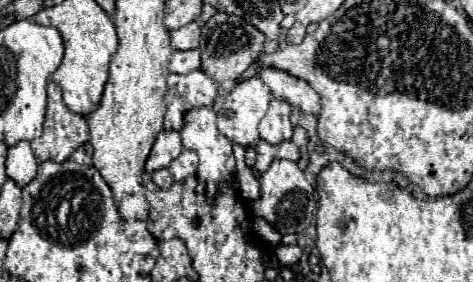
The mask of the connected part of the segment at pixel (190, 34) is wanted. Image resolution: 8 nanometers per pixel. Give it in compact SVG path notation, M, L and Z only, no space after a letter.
M191 22L191 24L171 32L171 48L173 50L199 48L199 38L201 38L201 28L195 22Z

